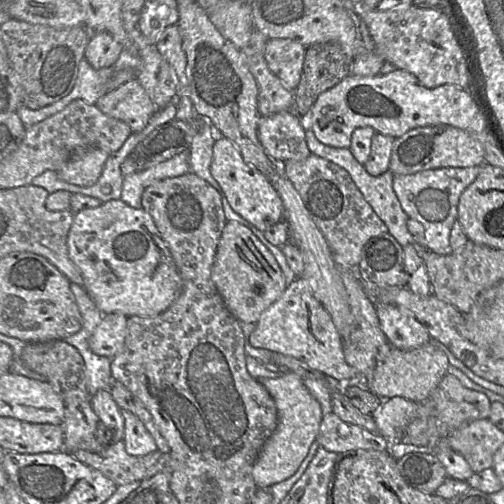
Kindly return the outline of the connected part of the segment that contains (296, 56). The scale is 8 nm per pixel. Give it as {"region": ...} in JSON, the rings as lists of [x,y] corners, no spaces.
{"region":[[[268,39],[265,47],[265,60],[270,71],[276,75],[290,91],[299,84],[306,48],[291,39]]]}

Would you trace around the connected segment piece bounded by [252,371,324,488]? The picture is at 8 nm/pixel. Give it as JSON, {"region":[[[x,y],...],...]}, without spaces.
{"region":[[[287,371],[278,378],[258,380],[275,401],[278,425],[262,447],[254,464],[252,475],[257,488],[270,488],[294,475],[307,456],[310,446],[316,441],[324,415],[321,405],[311,395],[303,380],[292,371]]]}

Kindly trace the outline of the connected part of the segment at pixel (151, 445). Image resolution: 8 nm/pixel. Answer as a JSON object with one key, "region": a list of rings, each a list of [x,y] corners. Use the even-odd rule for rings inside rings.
{"region":[[[122,411],[125,429],[123,442],[126,452],[131,456],[144,456],[158,451],[155,440],[138,416]]]}

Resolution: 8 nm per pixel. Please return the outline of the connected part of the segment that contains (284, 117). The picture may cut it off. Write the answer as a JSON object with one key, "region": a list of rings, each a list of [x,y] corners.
{"region":[[[281,111],[261,116],[258,138],[267,155],[276,163],[299,161],[310,156],[306,142],[305,118],[295,111]]]}

